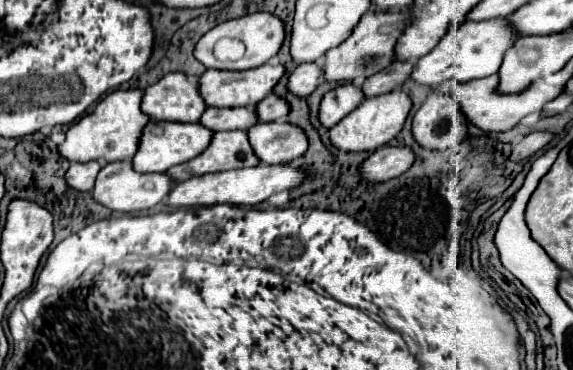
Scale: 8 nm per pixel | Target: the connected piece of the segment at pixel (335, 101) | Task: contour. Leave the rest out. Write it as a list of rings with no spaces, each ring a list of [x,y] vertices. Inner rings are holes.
[[[342,84],[342,86],[330,90],[322,98],[320,110],[318,110],[318,120],[324,128],[332,128],[346,114],[350,114],[360,102],[362,102],[360,86],[358,84]]]

